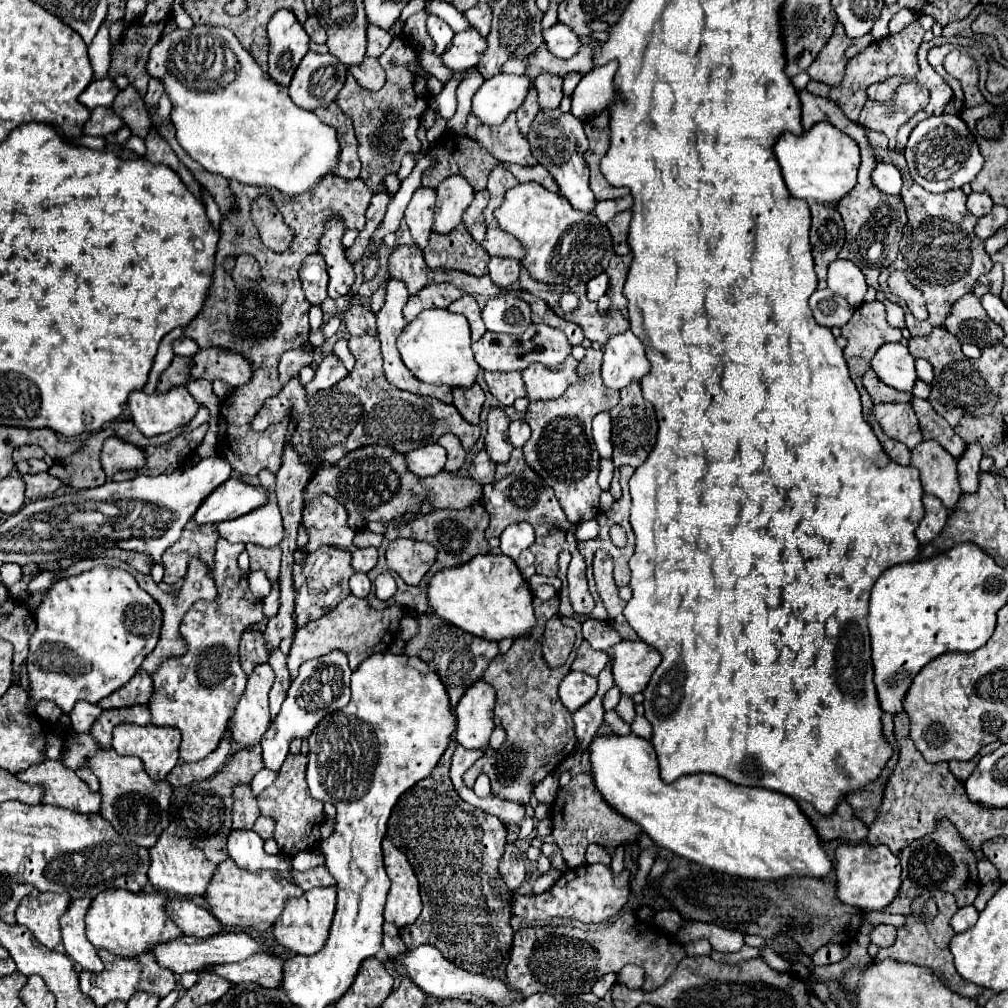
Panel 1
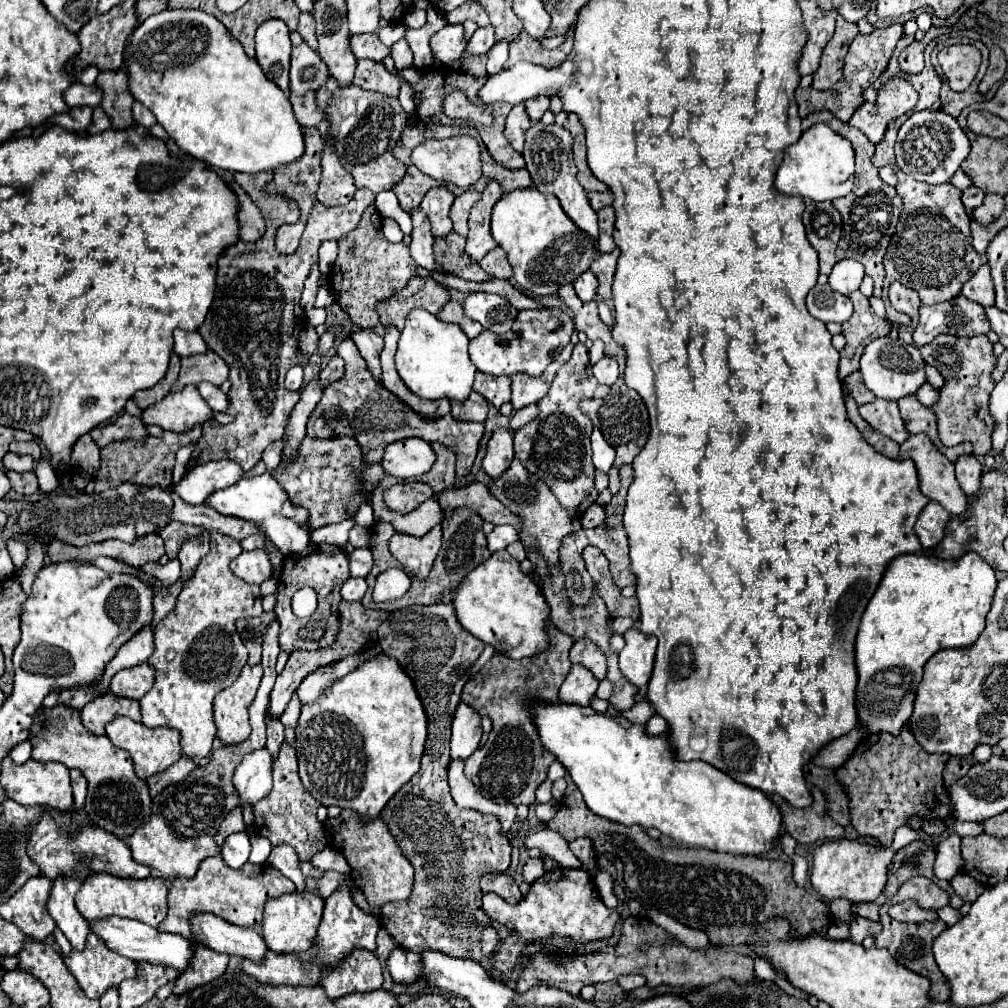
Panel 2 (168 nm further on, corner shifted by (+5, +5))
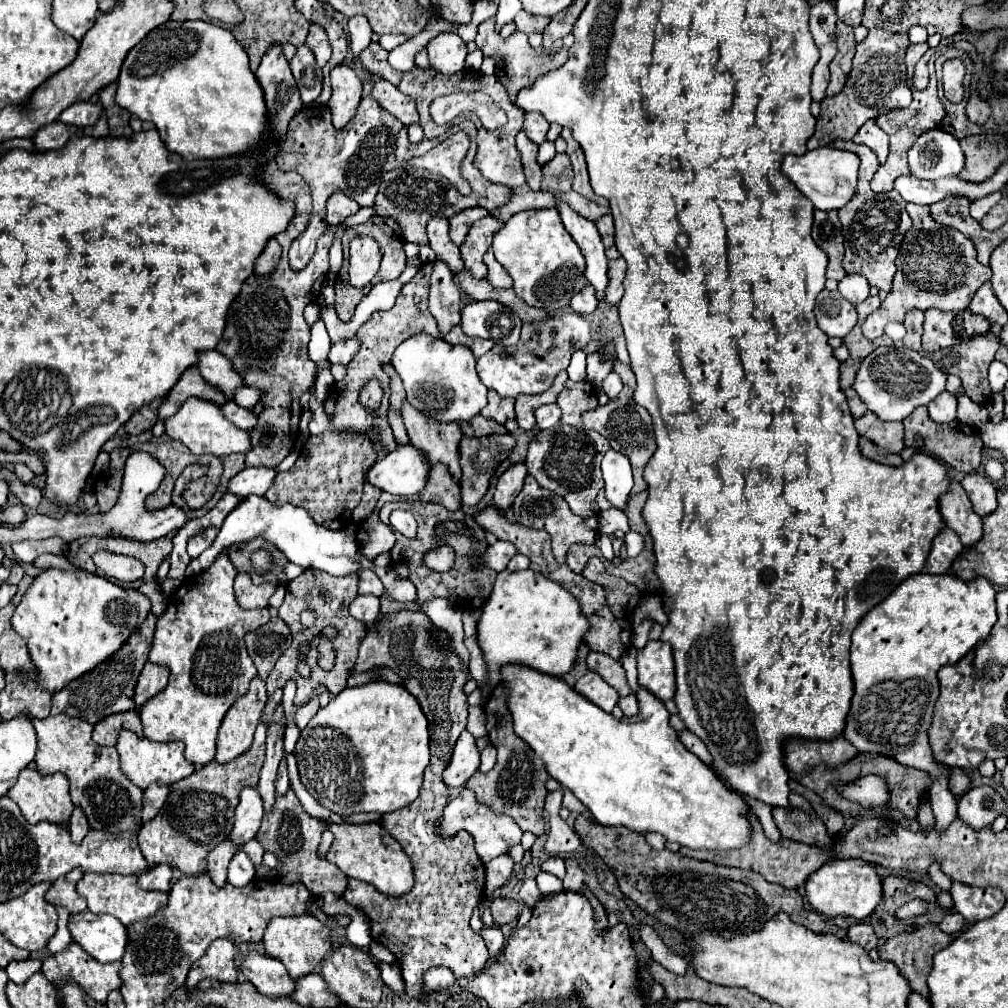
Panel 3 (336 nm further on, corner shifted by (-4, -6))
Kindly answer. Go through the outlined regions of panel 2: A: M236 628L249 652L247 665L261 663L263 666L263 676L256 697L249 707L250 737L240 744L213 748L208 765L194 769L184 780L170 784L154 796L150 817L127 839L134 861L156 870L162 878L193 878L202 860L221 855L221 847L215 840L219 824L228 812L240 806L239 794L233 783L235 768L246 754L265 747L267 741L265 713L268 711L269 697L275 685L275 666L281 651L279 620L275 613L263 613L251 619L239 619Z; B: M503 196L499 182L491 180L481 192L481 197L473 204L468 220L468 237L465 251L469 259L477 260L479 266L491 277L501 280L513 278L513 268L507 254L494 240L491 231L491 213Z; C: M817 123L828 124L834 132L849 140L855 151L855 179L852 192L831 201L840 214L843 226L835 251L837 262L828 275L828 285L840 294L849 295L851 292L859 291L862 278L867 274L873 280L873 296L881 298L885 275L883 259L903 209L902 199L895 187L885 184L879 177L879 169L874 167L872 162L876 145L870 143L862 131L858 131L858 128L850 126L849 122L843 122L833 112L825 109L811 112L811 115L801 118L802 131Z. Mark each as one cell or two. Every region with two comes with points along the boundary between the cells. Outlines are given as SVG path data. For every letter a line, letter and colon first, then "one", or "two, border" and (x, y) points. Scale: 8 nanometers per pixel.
A: two, border (276, 618), (266, 626), (260, 636), (261, 662)
B: two, border (498, 247), (491, 249), (479, 263)
C: two, border (837, 261), (842, 258), (853, 258), (862, 266), (865, 273)

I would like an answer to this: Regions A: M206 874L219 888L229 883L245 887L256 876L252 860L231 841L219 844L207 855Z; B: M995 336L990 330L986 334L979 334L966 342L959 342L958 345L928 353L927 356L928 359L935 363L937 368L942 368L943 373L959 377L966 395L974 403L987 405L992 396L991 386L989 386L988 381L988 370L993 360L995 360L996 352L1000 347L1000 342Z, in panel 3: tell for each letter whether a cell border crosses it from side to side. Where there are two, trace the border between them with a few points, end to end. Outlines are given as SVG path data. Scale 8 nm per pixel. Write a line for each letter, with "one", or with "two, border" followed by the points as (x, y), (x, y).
A: two, border (239, 849), (230, 858), (228, 863), (225, 879), (227, 882)
B: one

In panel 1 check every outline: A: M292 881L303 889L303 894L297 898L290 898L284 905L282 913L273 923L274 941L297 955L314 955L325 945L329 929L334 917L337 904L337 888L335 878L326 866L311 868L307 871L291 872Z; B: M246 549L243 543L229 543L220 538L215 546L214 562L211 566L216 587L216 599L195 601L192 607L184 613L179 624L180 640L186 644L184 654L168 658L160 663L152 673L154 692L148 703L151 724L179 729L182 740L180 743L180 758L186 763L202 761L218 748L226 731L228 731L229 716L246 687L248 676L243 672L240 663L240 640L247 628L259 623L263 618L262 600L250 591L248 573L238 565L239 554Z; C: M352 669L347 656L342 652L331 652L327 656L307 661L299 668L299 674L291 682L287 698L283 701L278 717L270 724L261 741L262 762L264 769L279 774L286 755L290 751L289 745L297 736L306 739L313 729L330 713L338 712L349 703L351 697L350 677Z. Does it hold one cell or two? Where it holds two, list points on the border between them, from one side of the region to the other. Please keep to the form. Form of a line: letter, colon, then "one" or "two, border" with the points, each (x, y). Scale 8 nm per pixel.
A: two, border (335, 886), (318, 886), (304, 892)
B: one
C: one

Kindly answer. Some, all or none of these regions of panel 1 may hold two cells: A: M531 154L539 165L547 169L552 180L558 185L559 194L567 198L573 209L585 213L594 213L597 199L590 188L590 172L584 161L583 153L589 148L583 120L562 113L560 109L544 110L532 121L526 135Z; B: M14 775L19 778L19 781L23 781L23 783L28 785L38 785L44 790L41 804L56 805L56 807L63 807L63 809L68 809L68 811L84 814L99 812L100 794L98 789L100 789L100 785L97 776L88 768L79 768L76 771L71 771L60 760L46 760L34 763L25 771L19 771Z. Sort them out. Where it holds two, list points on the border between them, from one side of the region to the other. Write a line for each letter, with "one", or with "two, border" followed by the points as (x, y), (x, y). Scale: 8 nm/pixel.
A: one
B: two, border (75, 771), (75, 774), (92, 792), (97, 792)

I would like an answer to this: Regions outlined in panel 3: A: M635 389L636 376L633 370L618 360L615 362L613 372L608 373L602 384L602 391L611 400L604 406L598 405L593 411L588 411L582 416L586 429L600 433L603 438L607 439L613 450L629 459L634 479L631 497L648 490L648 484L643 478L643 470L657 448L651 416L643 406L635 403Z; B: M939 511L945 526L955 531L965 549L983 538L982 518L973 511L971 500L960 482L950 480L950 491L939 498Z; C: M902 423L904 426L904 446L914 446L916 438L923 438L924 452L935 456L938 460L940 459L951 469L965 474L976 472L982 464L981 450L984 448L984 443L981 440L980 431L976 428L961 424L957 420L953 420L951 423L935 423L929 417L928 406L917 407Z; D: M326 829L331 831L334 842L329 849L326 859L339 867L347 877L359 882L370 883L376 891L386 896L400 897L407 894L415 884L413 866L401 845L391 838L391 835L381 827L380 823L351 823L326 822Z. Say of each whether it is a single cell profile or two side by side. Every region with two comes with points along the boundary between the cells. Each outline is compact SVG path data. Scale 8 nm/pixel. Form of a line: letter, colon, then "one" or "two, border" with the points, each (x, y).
A: two, border (613, 372), (618, 375), (623, 385), (618, 394), (611, 399)
B: one
C: one
D: one

